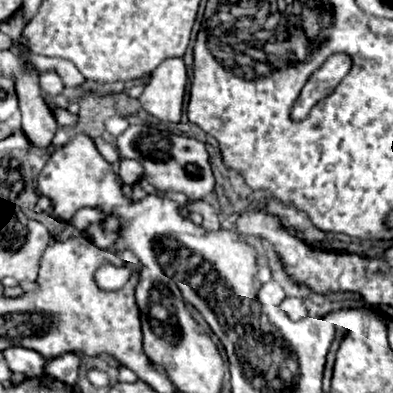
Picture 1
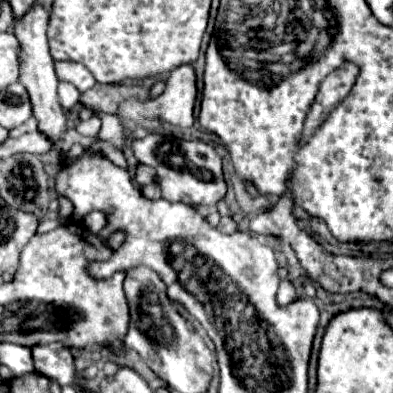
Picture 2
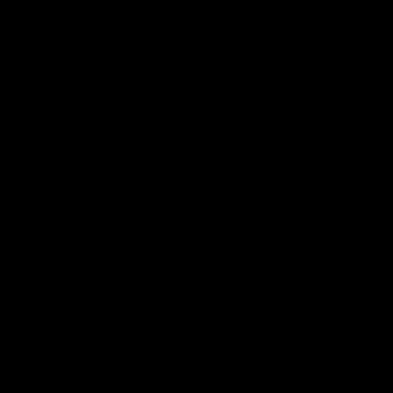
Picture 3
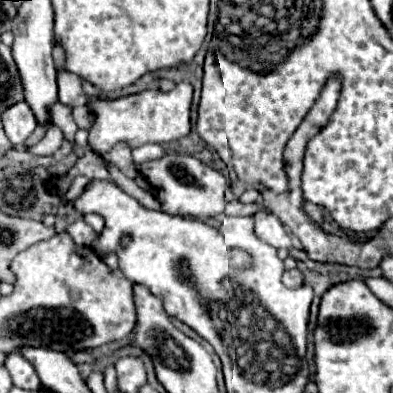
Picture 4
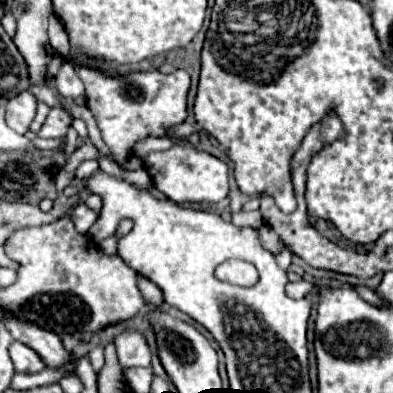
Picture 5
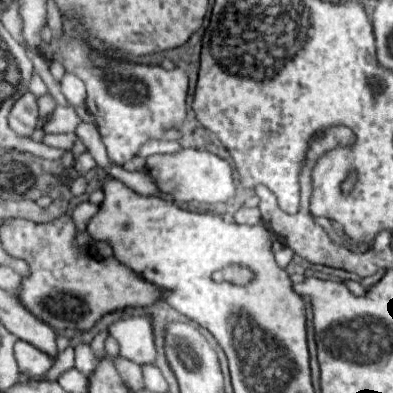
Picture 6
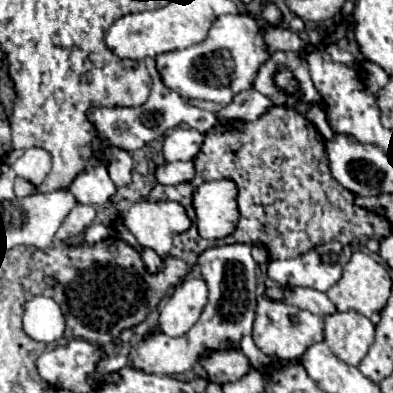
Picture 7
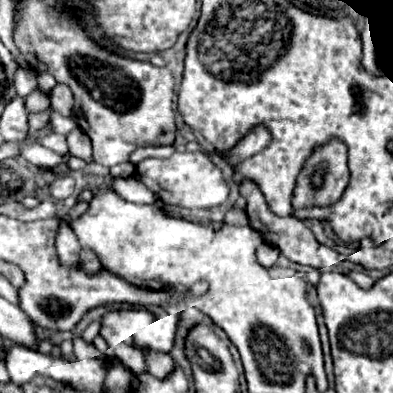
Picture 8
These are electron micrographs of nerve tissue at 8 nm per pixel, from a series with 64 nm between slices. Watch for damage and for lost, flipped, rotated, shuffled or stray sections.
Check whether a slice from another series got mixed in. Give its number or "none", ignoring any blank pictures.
7

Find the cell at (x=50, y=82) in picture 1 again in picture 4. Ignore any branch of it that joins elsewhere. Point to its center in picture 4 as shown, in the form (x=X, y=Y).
(x=62, y=115)

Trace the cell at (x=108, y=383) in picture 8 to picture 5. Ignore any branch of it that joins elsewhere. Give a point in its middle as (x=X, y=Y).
(x=111, y=386)

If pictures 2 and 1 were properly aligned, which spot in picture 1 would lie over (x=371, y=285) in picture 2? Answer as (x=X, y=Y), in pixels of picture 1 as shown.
(x=358, y=279)

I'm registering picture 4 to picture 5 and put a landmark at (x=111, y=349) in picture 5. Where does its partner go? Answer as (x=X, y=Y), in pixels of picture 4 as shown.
(x=112, y=362)

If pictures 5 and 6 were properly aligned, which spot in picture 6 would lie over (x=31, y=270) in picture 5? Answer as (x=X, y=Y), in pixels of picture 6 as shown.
(x=31, y=270)

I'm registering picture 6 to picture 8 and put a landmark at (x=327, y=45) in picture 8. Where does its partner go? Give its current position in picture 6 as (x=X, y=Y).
(x=339, y=41)

